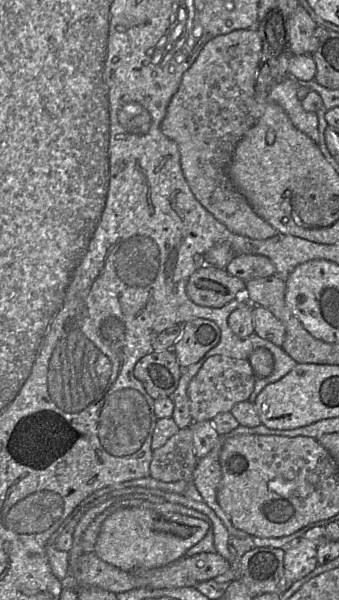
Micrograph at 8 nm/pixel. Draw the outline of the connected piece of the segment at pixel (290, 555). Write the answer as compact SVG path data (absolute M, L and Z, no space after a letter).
M305 538L293 540L284 550L285 575L292 582L304 578L317 566L317 547Z

